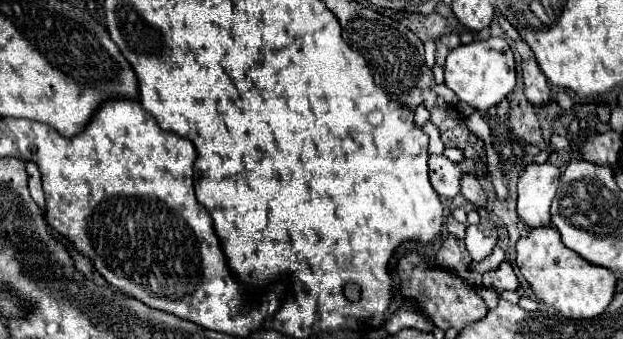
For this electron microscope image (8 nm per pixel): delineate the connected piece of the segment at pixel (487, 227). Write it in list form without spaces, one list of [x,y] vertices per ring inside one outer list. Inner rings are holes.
[[[484,220],[484,222],[476,224],[476,226],[468,226],[464,242],[466,242],[466,248],[468,248],[470,256],[472,256],[472,260],[480,262],[492,252],[492,248],[498,242],[496,226],[492,222],[488,222],[488,220]]]

